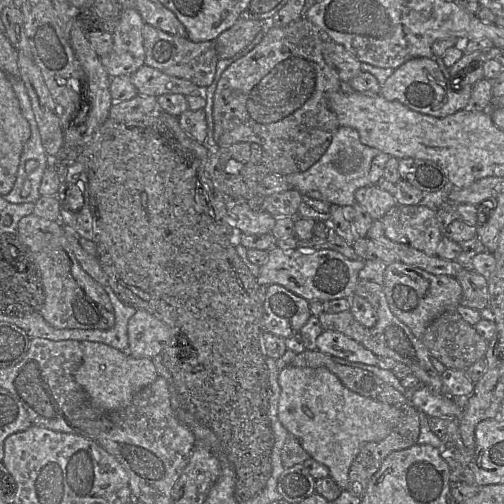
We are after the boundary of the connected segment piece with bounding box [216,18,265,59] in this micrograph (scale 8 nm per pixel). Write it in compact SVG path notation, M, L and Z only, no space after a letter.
M239 18L228 30L216 39L220 59L228 59L240 53L252 43L264 28L265 22L255 19Z

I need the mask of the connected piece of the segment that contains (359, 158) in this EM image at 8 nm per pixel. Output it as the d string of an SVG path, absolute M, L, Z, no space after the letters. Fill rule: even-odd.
M340 126L324 155L304 172L286 175L292 189L302 194L319 191L324 201L331 205L354 206L355 193L358 189L371 185L369 174L372 160L381 153L377 148L364 145L358 132L347 126Z

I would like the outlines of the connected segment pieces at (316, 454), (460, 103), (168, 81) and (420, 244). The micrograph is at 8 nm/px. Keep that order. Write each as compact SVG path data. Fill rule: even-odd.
M289 366L279 375L281 396L278 406L279 419L291 435L297 437L312 459L326 465L330 477L342 490L348 490L349 470L361 448L368 442L385 439L399 424L402 412L387 403L361 396L343 385L327 368L304 368Z
M414 58L397 68L381 88L381 94L388 101L398 101L411 110L437 118L444 118L464 110L468 104L473 86L463 84L456 90L444 76L433 58Z
M147 65L142 66L137 72L132 74L131 81L137 88L138 93L140 95L154 96L157 98L161 95L166 95L166 94L184 94L186 96L189 96L189 95L202 93L202 88L207 88L207 87L202 87L196 82L193 82L191 80L187 80L187 79L183 79L177 76L167 74L165 72L162 72L161 70L158 70L154 67L147 66Z
M396 205L382 219L388 239L438 256L443 242L436 211L423 205Z

